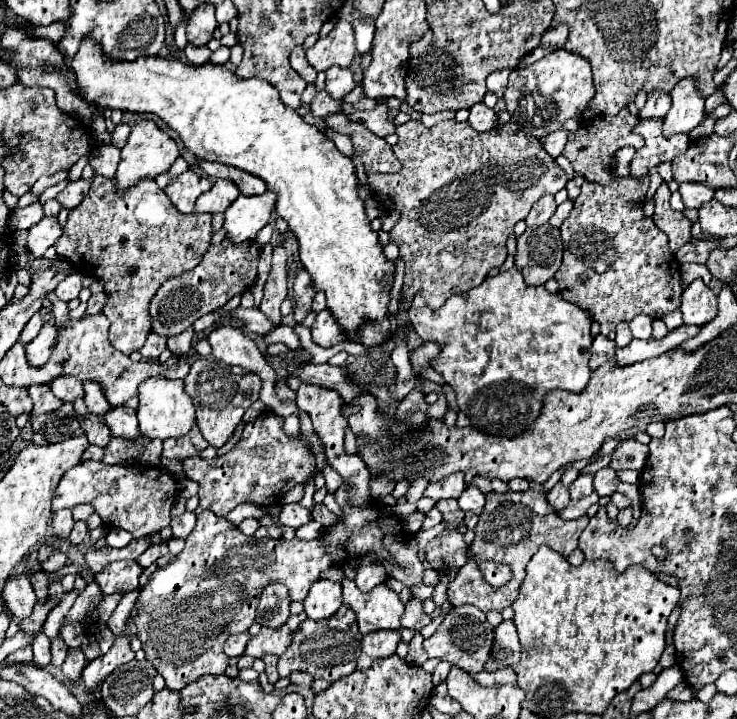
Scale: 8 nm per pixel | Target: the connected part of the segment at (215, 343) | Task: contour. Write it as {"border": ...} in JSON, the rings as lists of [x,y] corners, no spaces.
{"border":[[[216,327],[208,335],[208,341],[212,345],[212,355],[226,365],[238,365],[258,375],[264,371],[268,379],[274,373],[272,365],[258,351],[256,343],[236,327]]]}

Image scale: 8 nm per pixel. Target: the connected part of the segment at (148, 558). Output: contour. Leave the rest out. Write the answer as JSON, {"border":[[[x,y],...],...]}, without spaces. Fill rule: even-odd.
{"border":[[[150,545],[150,547],[148,547],[136,561],[138,561],[142,567],[148,567],[148,565],[152,565],[160,555],[162,555],[160,545]]]}

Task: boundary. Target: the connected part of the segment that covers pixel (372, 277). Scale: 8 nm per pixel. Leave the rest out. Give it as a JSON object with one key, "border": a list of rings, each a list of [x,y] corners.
{"border":[[[90,39],[82,41],[78,53],[64,61],[76,73],[78,89],[86,99],[90,99],[90,103],[110,109],[128,109],[134,113],[154,113],[172,127],[184,145],[200,159],[232,165],[264,179],[268,189],[278,195],[276,213],[288,221],[290,231],[300,243],[302,265],[310,273],[314,287],[326,293],[328,309],[348,331],[348,339],[362,341],[366,347],[390,339],[390,323],[382,319],[390,315],[388,291],[392,287],[394,263],[384,257],[382,247],[378,245],[378,233],[370,229],[364,201],[356,191],[358,179],[354,163],[350,157],[342,155],[318,127],[306,123],[294,109],[286,107],[274,85],[262,79],[240,79],[232,71],[214,63],[194,67],[160,57],[110,63],[110,59],[106,59]]]}

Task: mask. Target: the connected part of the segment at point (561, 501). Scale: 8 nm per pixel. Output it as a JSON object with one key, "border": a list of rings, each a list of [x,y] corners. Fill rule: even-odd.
{"border":[[[556,485],[550,493],[546,493],[546,499],[548,499],[548,503],[550,503],[550,507],[554,509],[554,511],[560,511],[560,509],[564,509],[568,503],[570,503],[570,497],[568,497],[568,489],[564,487],[564,485]]]}

